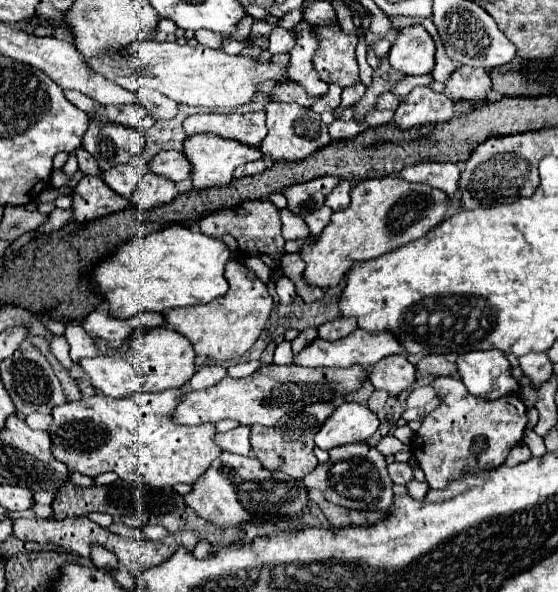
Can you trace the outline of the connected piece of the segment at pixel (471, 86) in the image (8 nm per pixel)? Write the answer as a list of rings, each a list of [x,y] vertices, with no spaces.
[[[460,66],[448,78],[442,94],[446,94],[454,104],[466,102],[468,106],[482,106],[488,102],[490,90],[492,90],[492,82],[488,70]]]

